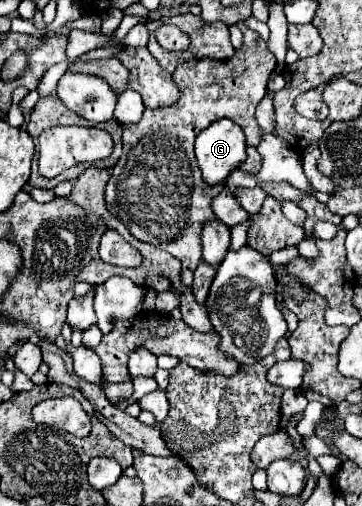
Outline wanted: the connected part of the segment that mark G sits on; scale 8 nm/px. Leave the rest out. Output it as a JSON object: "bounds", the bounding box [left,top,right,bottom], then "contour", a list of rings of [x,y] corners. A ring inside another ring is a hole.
{"bounds":[195,120,245,186],"contour":[[[217,120],[205,128],[195,140],[195,156],[201,168],[201,178],[207,186],[227,180],[245,160],[245,134],[231,120]]]}

